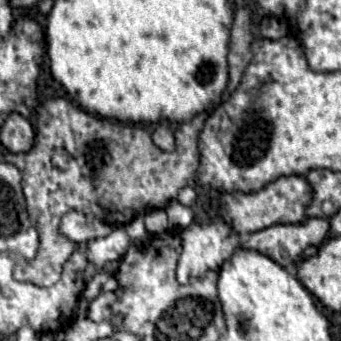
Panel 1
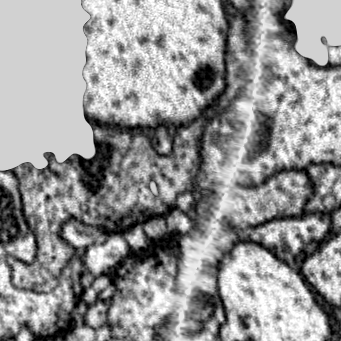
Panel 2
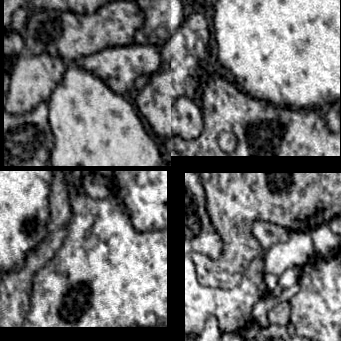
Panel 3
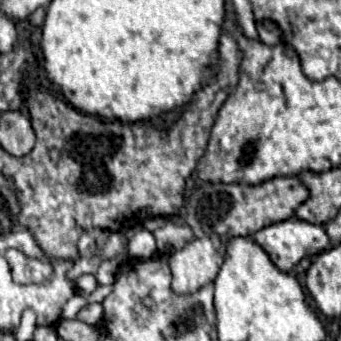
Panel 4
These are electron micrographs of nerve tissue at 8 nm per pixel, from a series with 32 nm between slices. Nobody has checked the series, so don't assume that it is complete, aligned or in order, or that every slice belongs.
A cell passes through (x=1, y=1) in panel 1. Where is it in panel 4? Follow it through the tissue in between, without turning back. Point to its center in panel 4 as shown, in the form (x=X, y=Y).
(x=3, y=34)

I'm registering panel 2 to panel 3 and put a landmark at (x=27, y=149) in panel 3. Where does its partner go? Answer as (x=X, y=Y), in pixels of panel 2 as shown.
(x=192, y=318)

